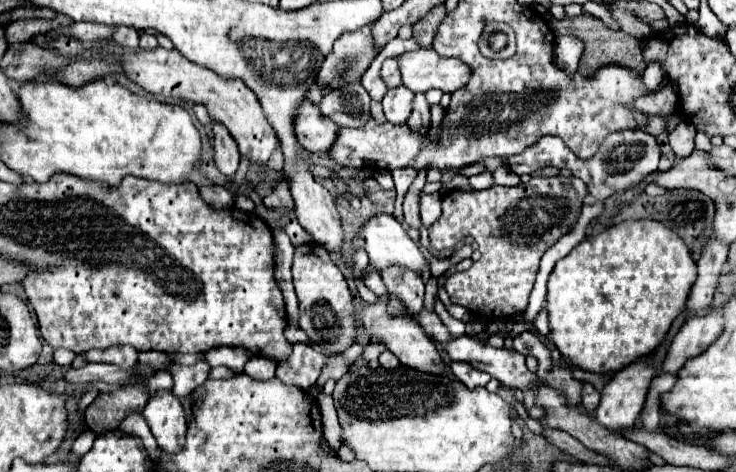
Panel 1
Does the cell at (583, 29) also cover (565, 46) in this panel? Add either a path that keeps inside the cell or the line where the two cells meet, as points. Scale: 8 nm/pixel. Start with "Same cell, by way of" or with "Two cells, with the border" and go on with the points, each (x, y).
Two cells, with the border (556, 36), (571, 35), (577, 37), (578, 39), (581, 39), (584, 42), (584, 50), (580, 59), (578, 72)

